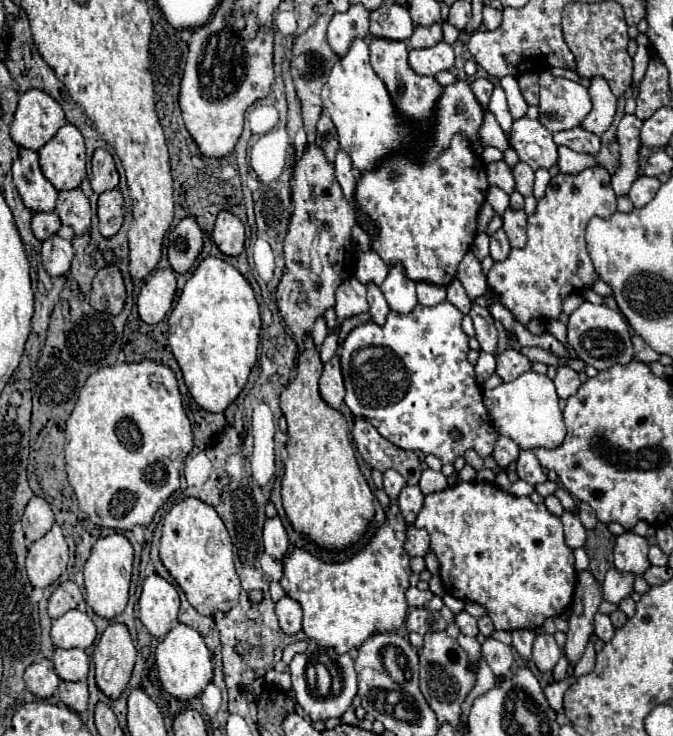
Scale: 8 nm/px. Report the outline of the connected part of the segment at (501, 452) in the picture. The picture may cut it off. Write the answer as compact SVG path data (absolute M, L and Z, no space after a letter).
M498 437L492 457L500 467L508 467L512 461L518 459L518 453L520 453L520 447L510 437Z

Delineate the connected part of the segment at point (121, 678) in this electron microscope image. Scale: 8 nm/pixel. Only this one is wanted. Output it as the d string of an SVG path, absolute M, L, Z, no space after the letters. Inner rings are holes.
M112 623L102 633L94 649L92 661L96 669L98 689L108 699L118 699L132 677L136 661L136 649L126 625Z

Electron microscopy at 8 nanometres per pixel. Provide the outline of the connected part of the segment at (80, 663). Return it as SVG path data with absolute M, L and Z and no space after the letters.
M56 649L52 663L62 681L86 681L88 657L82 649Z

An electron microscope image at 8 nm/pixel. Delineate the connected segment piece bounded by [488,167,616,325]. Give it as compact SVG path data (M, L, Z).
M590 167L584 169L582 173L576 175L556 175L548 189L546 197L538 201L536 213L528 217L528 243L524 249L512 249L506 261L494 263L494 267L488 273L488 283L490 287L500 295L500 303L508 307L520 323L528 323L530 319L556 319L562 313L562 301L570 295L576 293L582 287L590 287L598 275L592 267L586 241L584 241L584 231L588 221L594 215L600 217L610 217L616 211L616 195L610 185L610 173L604 167Z

